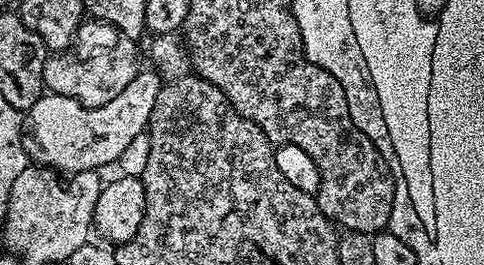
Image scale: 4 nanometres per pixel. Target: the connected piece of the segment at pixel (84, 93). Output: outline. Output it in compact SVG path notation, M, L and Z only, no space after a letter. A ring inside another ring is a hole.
M124 34L118 38L114 46L100 48L78 56L72 64L70 62L52 62L48 58L44 61L44 85L51 93L70 96L78 100L83 106L101 106L110 104L130 80L142 69L140 54L136 51L137 43Z

